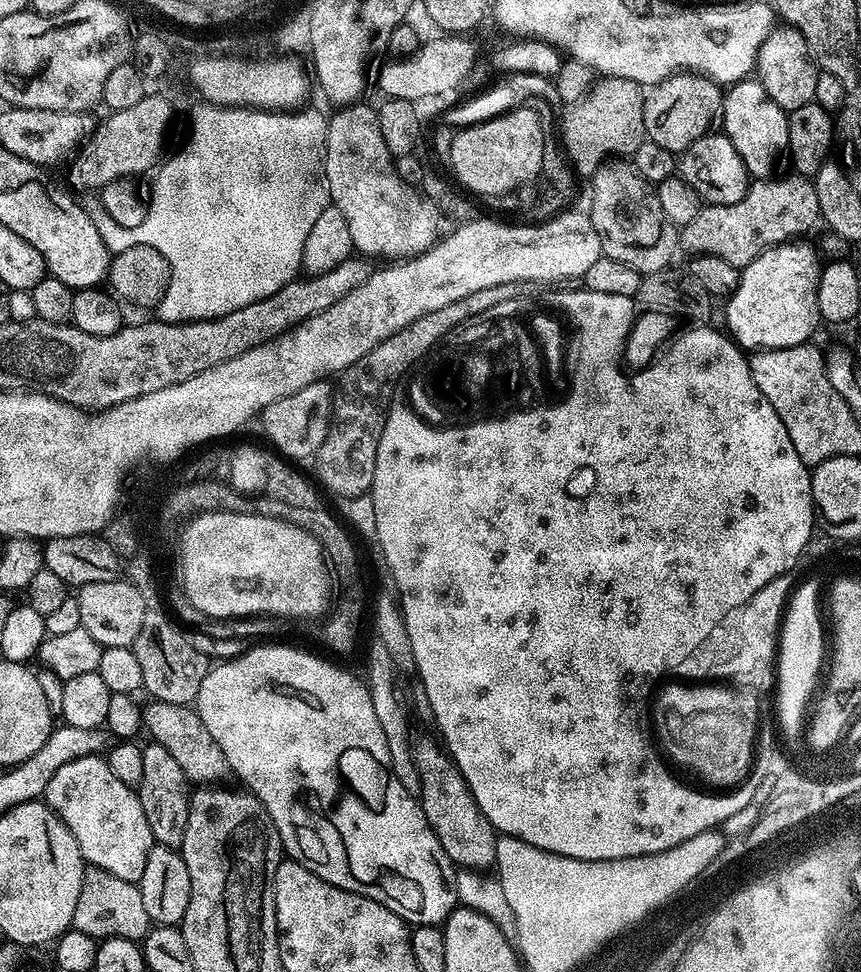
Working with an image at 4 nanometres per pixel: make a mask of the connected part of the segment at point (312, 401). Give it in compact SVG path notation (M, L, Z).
M319 380L298 394L290 394L269 408L264 409L264 432L272 439L271 447L289 461L304 460L307 456L315 457L334 427L334 388L328 380Z

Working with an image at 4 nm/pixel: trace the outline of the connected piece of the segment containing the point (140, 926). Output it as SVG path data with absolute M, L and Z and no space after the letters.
M85 867L82 894L78 894L78 906L74 906L72 927L97 938L121 936L127 940L143 941L148 935L150 921L146 906L142 906L139 883L131 884L122 878L114 878L114 874L101 868Z

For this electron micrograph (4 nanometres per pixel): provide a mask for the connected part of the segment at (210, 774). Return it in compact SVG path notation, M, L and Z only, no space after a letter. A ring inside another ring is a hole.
M149 699L143 705L145 733L149 732L151 739L157 744L166 746L170 750L170 755L178 761L178 766L182 766L182 774L189 781L214 782L223 772L229 771L226 758L214 742L210 730L202 722L202 718L196 713L195 707L187 704L175 704L174 702L162 702L161 700ZM148 703L148 704L147 704Z

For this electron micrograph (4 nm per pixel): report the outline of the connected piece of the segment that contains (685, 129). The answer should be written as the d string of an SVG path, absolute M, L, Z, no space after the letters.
M677 74L655 85L645 95L645 134L649 141L679 154L698 138L707 136L722 112L722 88L713 80L695 74Z

